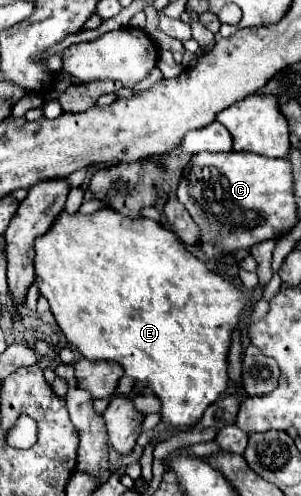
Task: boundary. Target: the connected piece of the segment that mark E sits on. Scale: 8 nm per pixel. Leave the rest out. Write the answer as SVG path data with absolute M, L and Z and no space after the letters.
M99 209L91 215L69 215L69 213L61 213L57 217L57 221L53 223L51 231L47 231L43 237L39 237L35 241L35 277L39 283L39 293L47 297L51 311L57 319L57 325L61 329L61 333L67 337L69 345L73 349L77 349L85 359L91 361L109 361L109 363L119 363L125 371L127 377L131 377L137 383L147 385L147 389L151 389L151 393L161 401L161 421L173 429L191 429L195 427L205 409L215 403L221 393L227 391L229 387L229 375L227 375L227 367L229 367L229 349L231 349L231 335L235 331L235 327L239 325L241 315L247 311L247 297L233 285L229 283L223 275L219 275L217 271L211 271L201 259L197 259L193 253L189 253L185 249L185 245L173 235L173 231L165 229L161 223L147 219L147 217L137 217L137 219L129 219L121 213L115 213L111 209Z

